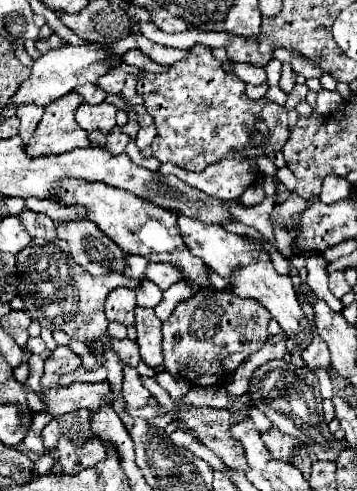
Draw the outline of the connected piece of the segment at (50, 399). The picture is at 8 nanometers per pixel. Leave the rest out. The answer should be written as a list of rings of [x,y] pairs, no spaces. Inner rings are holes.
[[[73,382],[68,387],[58,387],[50,389],[46,393],[40,393],[44,399],[48,413],[52,415],[64,415],[76,409],[88,409],[88,411],[98,411],[104,403],[112,405],[114,395],[112,387],[106,382]]]

